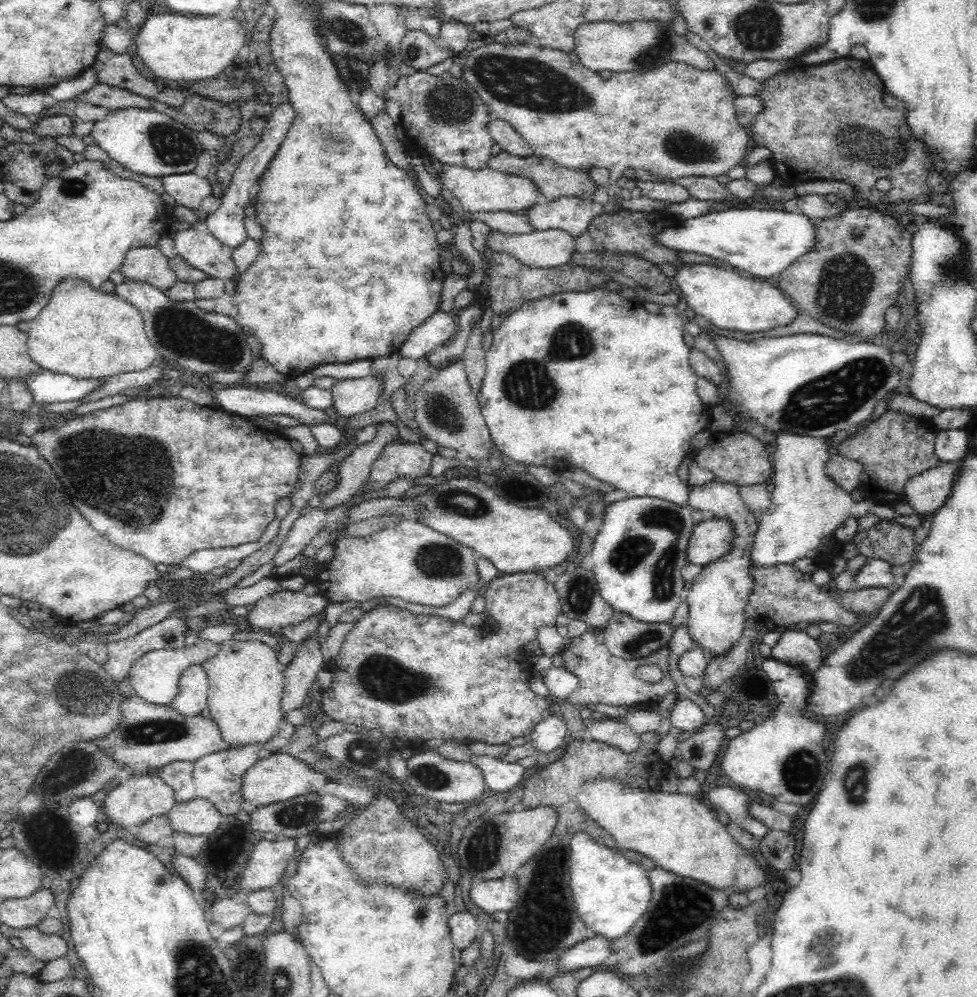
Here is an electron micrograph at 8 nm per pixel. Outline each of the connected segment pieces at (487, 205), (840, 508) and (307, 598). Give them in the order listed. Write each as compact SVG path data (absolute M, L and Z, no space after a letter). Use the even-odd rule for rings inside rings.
M442 164L440 181L450 190L464 211L472 212L519 212L530 209L535 205L539 192L536 184L528 177L512 176L488 166L472 170L466 167Z
M776 432L776 449L773 454L773 474L771 480L774 490L771 492L771 505L758 514L759 527L755 534L752 550L752 561L755 566L772 567L774 564L795 564L801 558L807 557L808 552L819 548L824 537L834 532L850 517L862 518L867 514L874 514L880 520L894 518L896 512L889 505L876 504L875 501L854 501L851 493L840 488L826 472L826 463L832 456L828 452L828 440L816 436L802 436L791 432Z
M301 592L269 594L255 603L251 612L244 612L250 627L266 632L280 632L283 628L306 621L323 612L329 600L322 594L306 595Z

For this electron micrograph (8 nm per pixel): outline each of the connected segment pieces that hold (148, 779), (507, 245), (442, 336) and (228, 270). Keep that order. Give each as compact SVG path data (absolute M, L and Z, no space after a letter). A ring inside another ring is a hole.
M134 773L128 782L122 780L107 792L102 808L110 823L120 829L135 831L147 820L168 814L174 805L174 791L160 777Z
M490 228L485 239L488 247L502 249L520 263L534 268L559 268L571 263L575 252L575 238L562 229L504 234Z
M438 309L411 332L401 344L398 354L417 360L437 347L445 346L454 332L454 318L450 313Z
M205 227L178 231L172 238L178 255L188 264L210 278L234 280L237 268L233 262L233 248L222 244Z

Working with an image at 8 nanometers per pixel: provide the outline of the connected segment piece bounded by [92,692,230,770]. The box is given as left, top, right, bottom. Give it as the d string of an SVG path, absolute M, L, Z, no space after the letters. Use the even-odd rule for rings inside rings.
M128 692L122 704L122 722L116 730L108 732L102 740L92 740L92 743L104 753L108 755L114 763L136 770L139 764L146 764L149 768L160 768L170 764L170 762L186 761L194 762L200 760L206 754L212 752L228 751L230 745L226 741L222 741L220 737L220 729L211 718L206 719L202 715L180 715L180 712L174 711L170 705L157 705L145 702L142 698L136 696L133 692Z

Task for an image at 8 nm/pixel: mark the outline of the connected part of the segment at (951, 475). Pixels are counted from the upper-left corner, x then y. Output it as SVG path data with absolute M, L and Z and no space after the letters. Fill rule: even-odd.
M944 463L913 476L904 484L906 503L914 514L934 513L952 493L959 472L958 463Z

